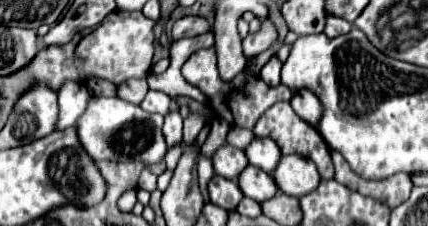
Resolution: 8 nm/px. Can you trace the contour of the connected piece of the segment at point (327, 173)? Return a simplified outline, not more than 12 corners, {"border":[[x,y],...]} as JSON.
{"border":[[289,102],[273,104],[255,136],[271,138],[281,154],[299,154],[333,178],[321,134],[303,122]]}

